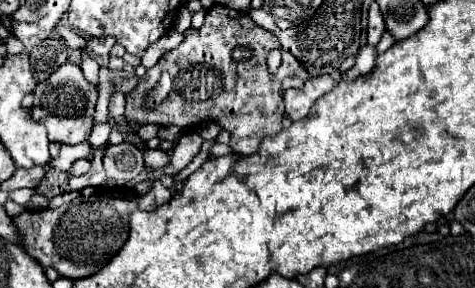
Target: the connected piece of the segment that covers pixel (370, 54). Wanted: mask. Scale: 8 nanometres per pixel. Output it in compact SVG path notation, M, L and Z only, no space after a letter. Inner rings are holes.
M369 44L361 46L361 50L357 54L357 60L355 60L355 66L349 72L341 74L341 80L355 80L357 76L369 74L371 68L375 66L375 60L377 60L377 48L369 46Z

